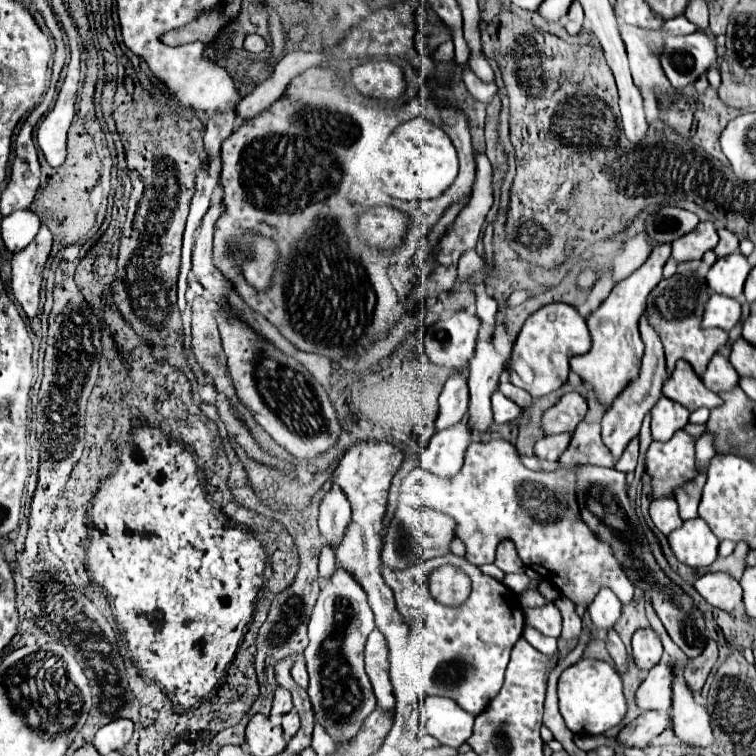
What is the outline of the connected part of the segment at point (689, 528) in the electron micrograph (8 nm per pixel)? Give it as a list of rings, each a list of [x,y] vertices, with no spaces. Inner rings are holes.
[[[700,517],[684,521],[678,531],[668,535],[668,543],[676,559],[690,567],[712,565],[718,557],[718,539]]]

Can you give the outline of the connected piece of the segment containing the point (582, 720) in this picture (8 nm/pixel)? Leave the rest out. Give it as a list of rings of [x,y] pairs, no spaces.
[[[580,659],[568,667],[558,679],[560,713],[572,733],[600,735],[616,727],[626,715],[626,699],[622,695],[622,679],[612,665],[598,659]]]

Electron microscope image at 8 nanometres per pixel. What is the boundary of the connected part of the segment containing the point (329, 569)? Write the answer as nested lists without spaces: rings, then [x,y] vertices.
[[[322,545],[322,553],[320,553],[320,581],[328,579],[334,573],[334,567],[336,567],[334,553],[336,553],[334,547]]]

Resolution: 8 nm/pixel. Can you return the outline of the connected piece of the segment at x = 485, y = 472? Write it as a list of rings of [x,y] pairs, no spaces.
[[[582,421],[560,457],[560,465],[564,467],[560,471],[546,475],[528,471],[512,443],[492,439],[472,443],[466,449],[462,469],[454,477],[434,477],[434,473],[416,467],[406,475],[404,485],[414,485],[414,495],[422,507],[446,513],[454,519],[454,533],[464,541],[466,557],[474,565],[494,563],[498,543],[510,539],[522,563],[532,567],[542,579],[552,581],[556,589],[576,605],[590,605],[602,585],[610,587],[626,605],[632,601],[634,585],[626,579],[610,545],[602,543],[580,519],[576,505],[574,467],[588,463],[614,467],[614,459],[600,439],[600,423]]]

